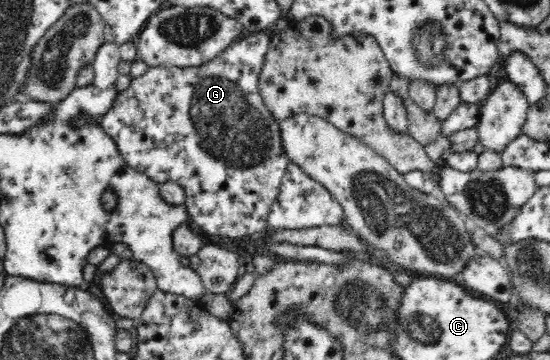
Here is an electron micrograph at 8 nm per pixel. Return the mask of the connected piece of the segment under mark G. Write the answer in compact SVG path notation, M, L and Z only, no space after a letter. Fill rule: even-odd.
M250 33L249 37L241 38L233 43L229 49L221 52L219 57L204 65L191 68L165 68L148 67L147 73L142 77L131 79L129 87L122 93L118 93L112 109L100 117L100 125L109 137L117 144L117 150L121 158L138 173L143 173L157 185L173 182L180 185L186 193L186 208L191 219L205 232L211 235L224 235L231 239L241 239L245 235L251 235L255 231L263 231L269 228L268 215L271 205L277 199L283 175L287 172L288 166L292 163L284 152L282 137L280 136L280 120L274 118L265 106L260 95L259 77L264 65L266 53L269 52L270 37L263 33Z

